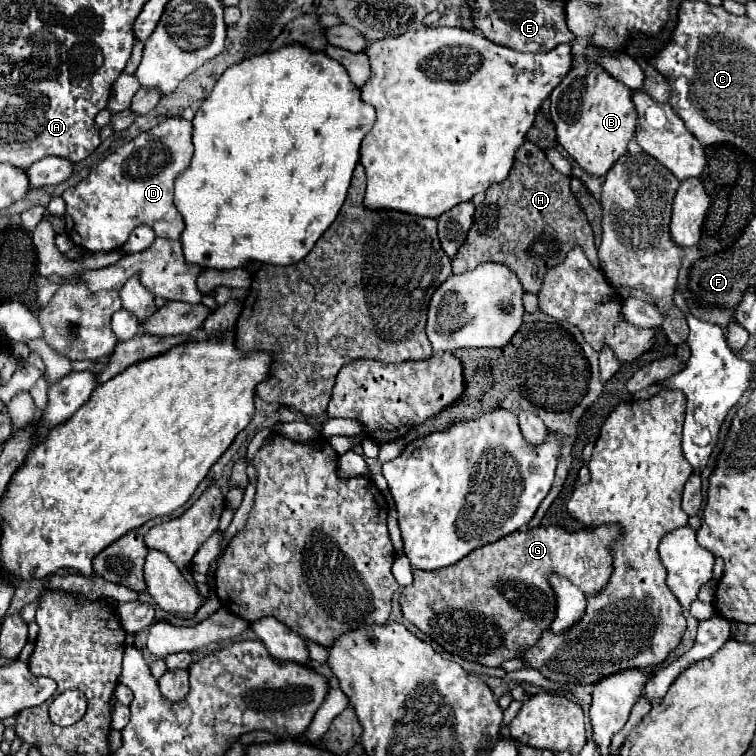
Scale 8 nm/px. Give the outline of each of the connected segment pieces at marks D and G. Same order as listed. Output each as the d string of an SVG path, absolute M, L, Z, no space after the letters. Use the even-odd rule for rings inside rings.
M168 118L148 132L138 134L134 140L120 146L116 152L106 156L90 174L74 188L64 190L66 202L66 232L76 246L88 252L112 252L120 250L128 240L130 232L138 226L150 226L160 238L180 238L184 218L174 206L174 180L182 174L192 160L192 122L184 118Z
M618 524L584 528L578 532L568 532L562 526L538 526L526 532L512 532L502 540L476 548L458 564L432 572L414 570L414 584L406 586L400 596L404 618L450 654L458 654L482 666L502 666L506 660L520 658L522 652L532 648L542 634L550 630L556 616L556 596L550 586L550 576L556 574L568 578L586 596L596 596L606 588L614 572L614 556L610 548L622 536L624 530Z

